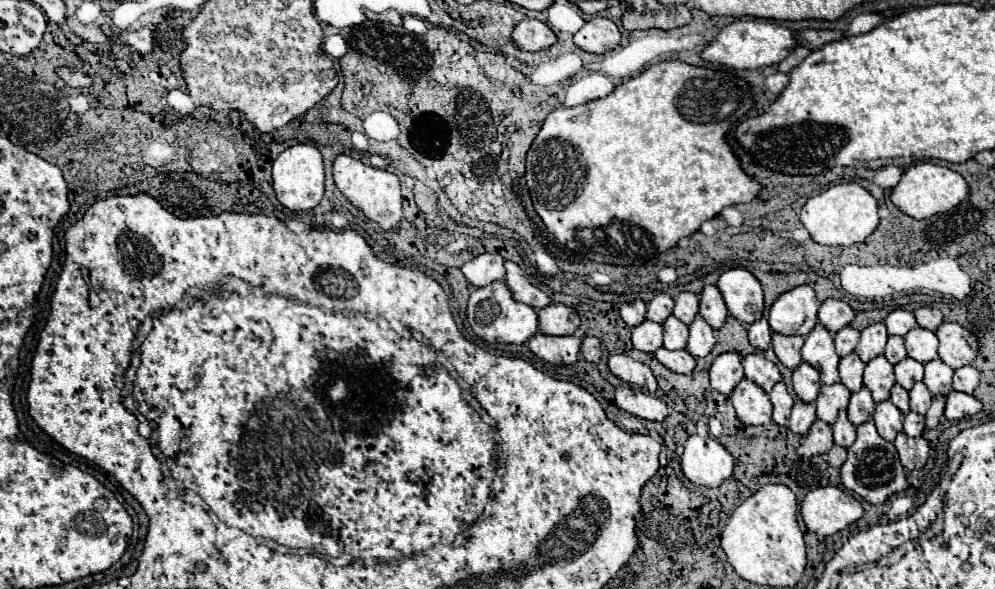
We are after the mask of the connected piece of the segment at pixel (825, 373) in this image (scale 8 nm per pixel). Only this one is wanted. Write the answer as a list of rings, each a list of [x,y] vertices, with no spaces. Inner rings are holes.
[[[815,324],[815,328],[805,336],[805,346],[801,350],[803,360],[809,362],[813,368],[821,372],[821,384],[835,384],[839,382],[839,356],[835,352],[833,334],[827,332],[821,324]]]

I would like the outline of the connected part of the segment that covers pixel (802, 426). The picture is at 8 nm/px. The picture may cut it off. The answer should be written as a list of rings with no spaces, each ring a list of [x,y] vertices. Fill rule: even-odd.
[[[795,398],[795,406],[793,406],[793,412],[791,412],[791,420],[789,420],[789,430],[795,432],[795,434],[801,434],[805,436],[811,428],[811,424],[815,422],[815,404],[807,404],[799,398]]]

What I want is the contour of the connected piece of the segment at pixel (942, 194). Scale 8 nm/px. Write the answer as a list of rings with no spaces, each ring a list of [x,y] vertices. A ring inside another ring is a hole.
[[[917,162],[903,172],[901,182],[891,192],[891,200],[905,214],[909,214],[917,220],[923,220],[923,218],[931,218],[941,212],[949,212],[951,208],[955,208],[957,204],[961,204],[967,198],[967,192],[971,192],[971,188],[967,188],[967,180],[963,180],[961,174],[957,174],[945,166],[939,166],[939,164]]]

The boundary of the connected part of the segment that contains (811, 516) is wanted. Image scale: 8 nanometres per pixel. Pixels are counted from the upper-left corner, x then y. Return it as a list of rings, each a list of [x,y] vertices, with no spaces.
[[[837,486],[815,488],[801,504],[801,516],[807,530],[819,536],[835,534],[859,520],[863,514],[865,510],[861,502],[851,492],[845,492]]]

